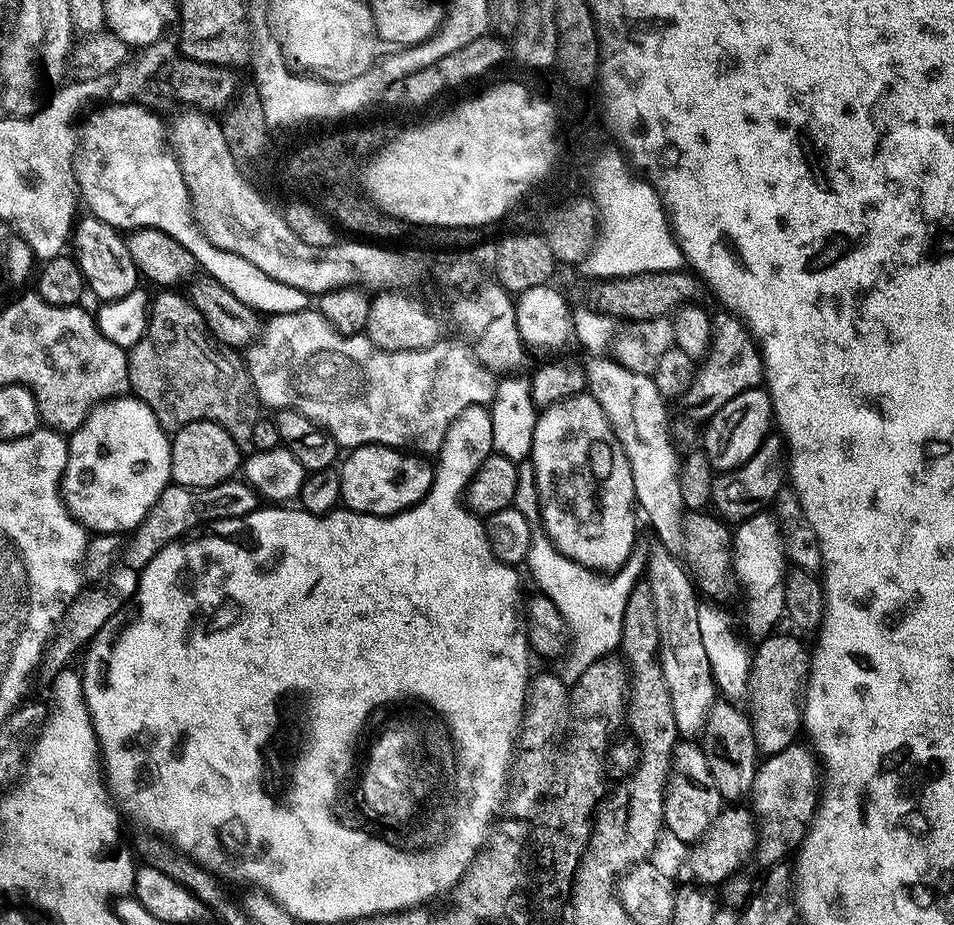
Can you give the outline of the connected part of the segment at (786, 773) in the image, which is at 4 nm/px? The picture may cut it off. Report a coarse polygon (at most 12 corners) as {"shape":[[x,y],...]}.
{"shape":[[797,742],[759,765],[758,860],[780,866],[812,827],[822,765]]}

